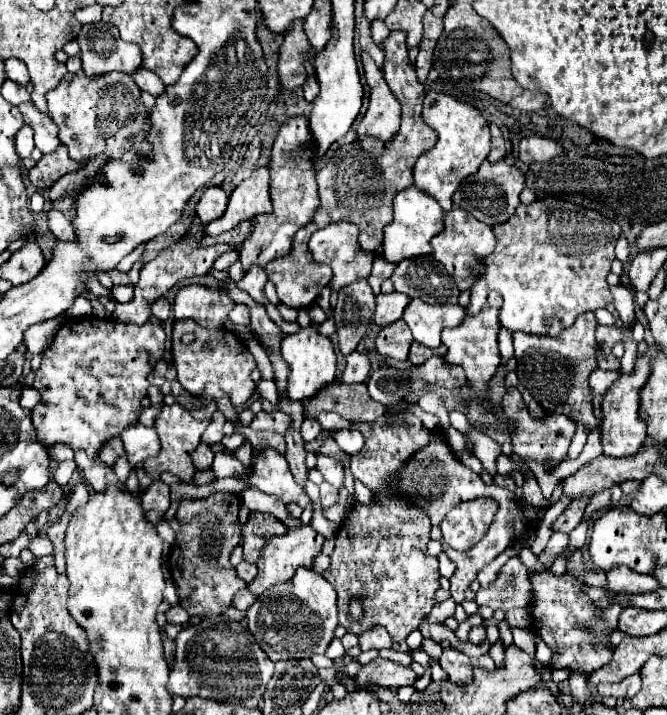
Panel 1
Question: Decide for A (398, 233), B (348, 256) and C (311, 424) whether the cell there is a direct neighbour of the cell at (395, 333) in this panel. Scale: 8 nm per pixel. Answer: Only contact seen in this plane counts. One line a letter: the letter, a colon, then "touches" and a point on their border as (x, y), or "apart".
A: apart
B: apart
C: apart

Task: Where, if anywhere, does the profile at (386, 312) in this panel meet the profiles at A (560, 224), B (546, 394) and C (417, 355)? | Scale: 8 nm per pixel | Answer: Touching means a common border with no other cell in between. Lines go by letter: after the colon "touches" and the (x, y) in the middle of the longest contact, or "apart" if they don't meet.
A: apart
B: apart
C: apart

